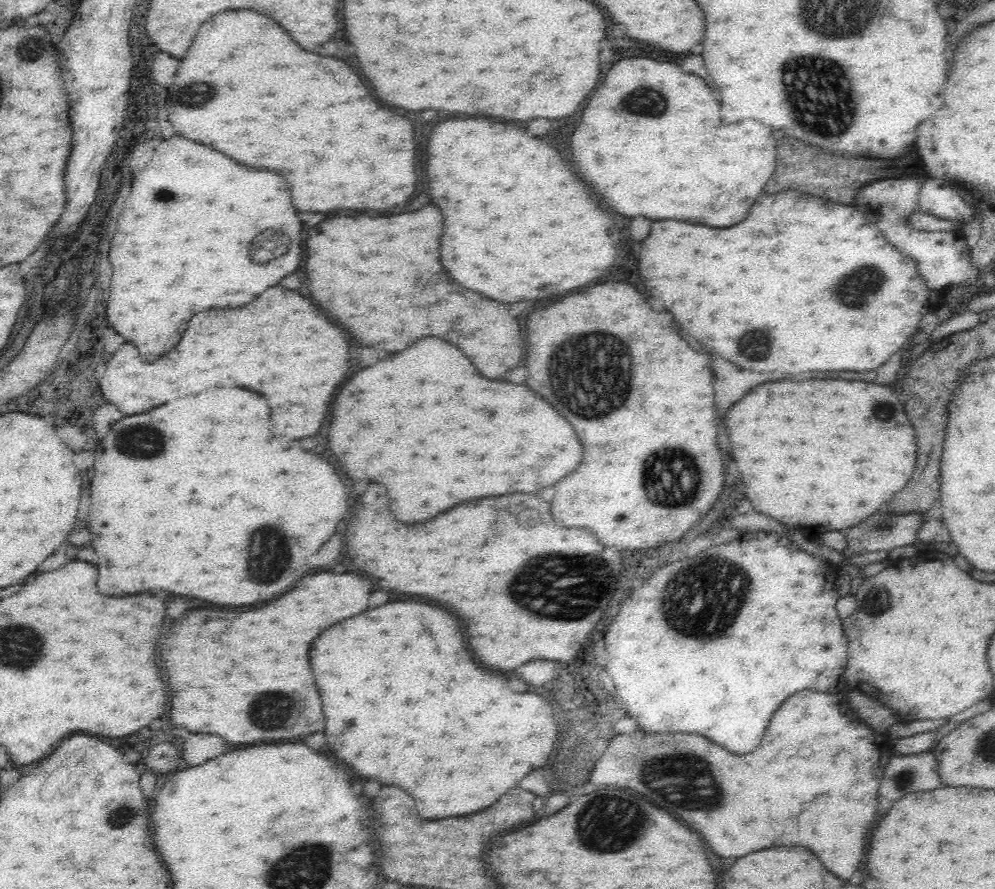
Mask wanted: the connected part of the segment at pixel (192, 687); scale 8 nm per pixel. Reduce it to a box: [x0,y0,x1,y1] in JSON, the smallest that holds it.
[162,572,372,744]

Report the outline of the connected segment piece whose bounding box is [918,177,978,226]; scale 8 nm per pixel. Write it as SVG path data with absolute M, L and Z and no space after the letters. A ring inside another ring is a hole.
M928 178L918 193L919 210L933 216L964 225L978 209L975 204L966 205L958 195L958 187L940 178Z

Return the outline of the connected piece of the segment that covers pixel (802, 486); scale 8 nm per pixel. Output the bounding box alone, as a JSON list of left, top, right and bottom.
[724,380,917,538]

